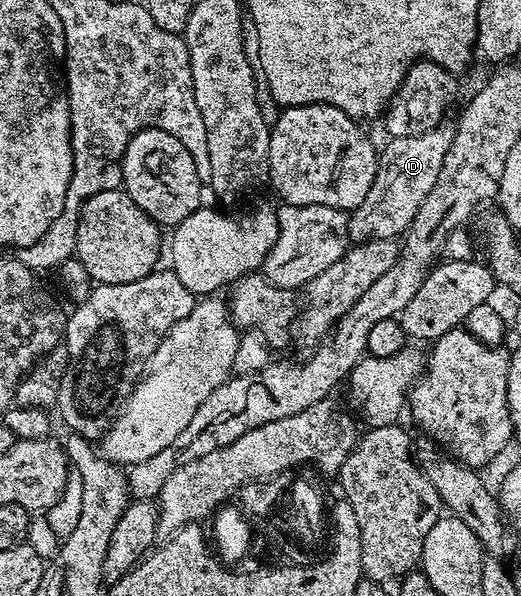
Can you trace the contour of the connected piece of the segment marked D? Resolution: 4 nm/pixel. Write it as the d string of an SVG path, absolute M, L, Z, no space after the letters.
M445 120L422 132L418 136L393 138L378 154L379 165L376 167L374 184L366 192L366 200L357 210L351 211L348 219L349 239L357 243L367 242L373 238L399 239L410 228L422 200L426 200L430 188L438 181L438 172L442 172L442 160L450 152L450 140L454 140L455 125Z

